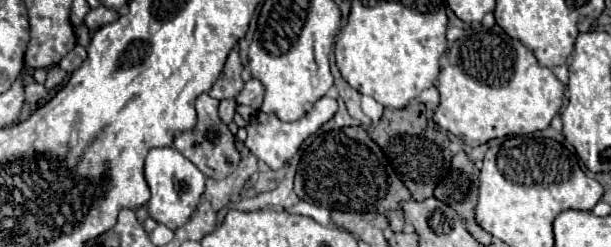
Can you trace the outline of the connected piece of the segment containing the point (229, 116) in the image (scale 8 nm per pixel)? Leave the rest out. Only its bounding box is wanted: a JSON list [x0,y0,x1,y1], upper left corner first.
[219,99,237,123]

